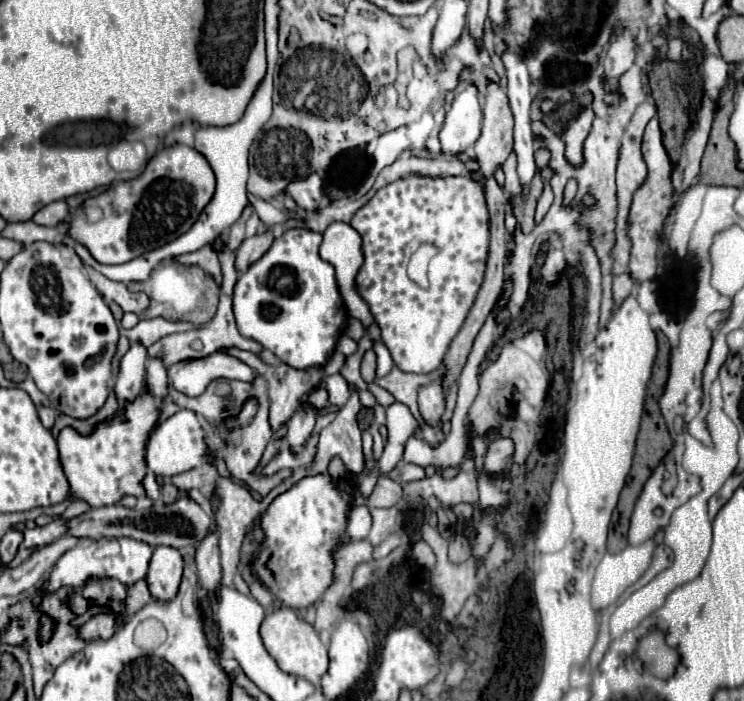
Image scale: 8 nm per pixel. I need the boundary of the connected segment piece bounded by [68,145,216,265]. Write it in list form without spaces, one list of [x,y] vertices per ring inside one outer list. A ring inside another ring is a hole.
[[[186,145],[164,147],[150,159],[142,175],[132,181],[116,183],[92,199],[92,203],[104,211],[104,217],[98,223],[70,217],[68,235],[84,245],[98,263],[128,263],[142,253],[158,249],[184,235],[212,199],[214,185],[210,165],[196,149]]]

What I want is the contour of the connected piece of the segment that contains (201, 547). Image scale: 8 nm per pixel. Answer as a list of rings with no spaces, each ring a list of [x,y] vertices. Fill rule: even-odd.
[[[208,533],[196,547],[196,565],[198,565],[198,583],[206,591],[216,591],[220,587],[220,551],[218,551],[218,533]]]

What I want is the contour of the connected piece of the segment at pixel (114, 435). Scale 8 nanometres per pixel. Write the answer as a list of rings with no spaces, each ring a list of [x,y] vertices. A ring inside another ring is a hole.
[[[152,359],[146,371],[146,401],[124,405],[114,417],[96,423],[90,435],[80,435],[74,427],[64,427],[56,439],[60,463],[68,477],[70,491],[78,499],[84,499],[90,507],[106,507],[118,503],[122,497],[146,497],[144,477],[146,477],[146,447],[156,423],[160,419],[160,407],[168,393],[166,367],[160,359]]]

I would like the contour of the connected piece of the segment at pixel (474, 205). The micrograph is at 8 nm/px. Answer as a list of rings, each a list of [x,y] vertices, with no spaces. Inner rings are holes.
[[[408,175],[378,189],[376,195],[354,213],[350,225],[360,233],[366,257],[364,265],[356,275],[356,289],[358,295],[368,303],[370,313],[374,315],[374,321],[382,331],[382,341],[394,359],[394,365],[404,373],[426,375],[436,371],[442,365],[452,339],[464,325],[484,281],[490,247],[490,215],[484,183],[464,175]],[[422,243],[434,243],[436,247],[440,247],[440,253],[436,255],[434,267],[430,271],[428,291],[420,289],[406,275],[408,259],[414,253],[414,249],[418,249]]]

